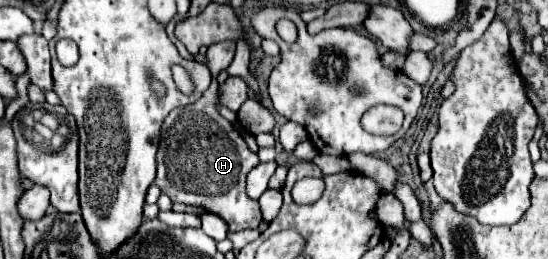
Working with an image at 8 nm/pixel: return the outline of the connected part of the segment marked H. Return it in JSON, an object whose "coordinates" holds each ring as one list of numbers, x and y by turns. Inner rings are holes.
{"coordinates":[[218,42,208,46,208,68,212,72,212,84,200,100,184,108,172,110,162,124,162,140,156,154,158,176,154,184,176,204,204,206,208,212,222,216,230,230,258,228,262,222,260,204,246,194,246,174,260,164,258,156,248,150,244,138,234,126,218,112,218,74,230,66,234,58,236,42]]}

